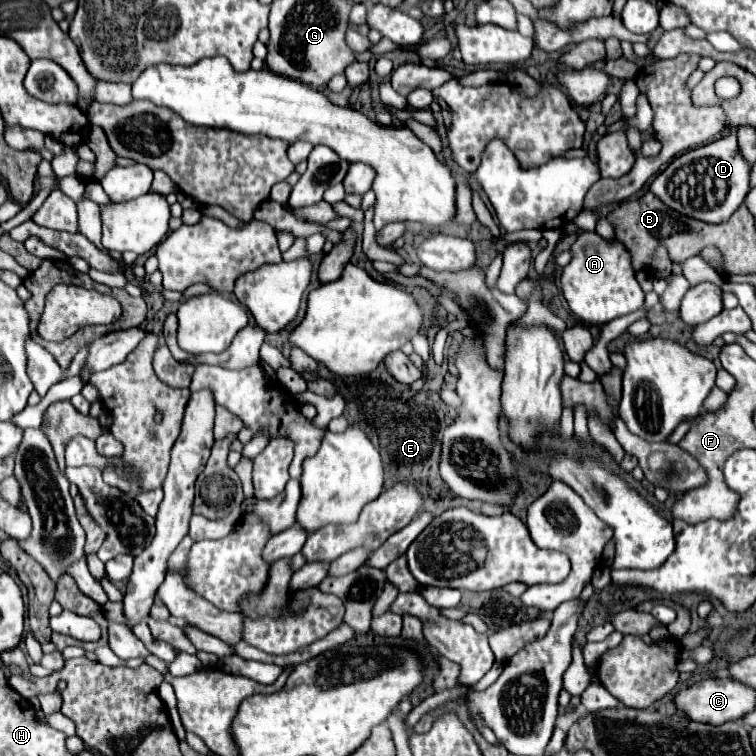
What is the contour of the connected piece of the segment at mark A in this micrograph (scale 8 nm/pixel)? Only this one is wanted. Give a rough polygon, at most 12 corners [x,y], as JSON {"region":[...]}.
{"region":[[582,232],[562,272],[570,310],[608,324],[644,306],[630,254]]}

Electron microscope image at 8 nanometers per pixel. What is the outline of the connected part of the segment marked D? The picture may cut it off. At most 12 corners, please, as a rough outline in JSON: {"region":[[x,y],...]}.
{"region":[[736,132],[674,158],[650,192],[728,220],[750,192]]}

